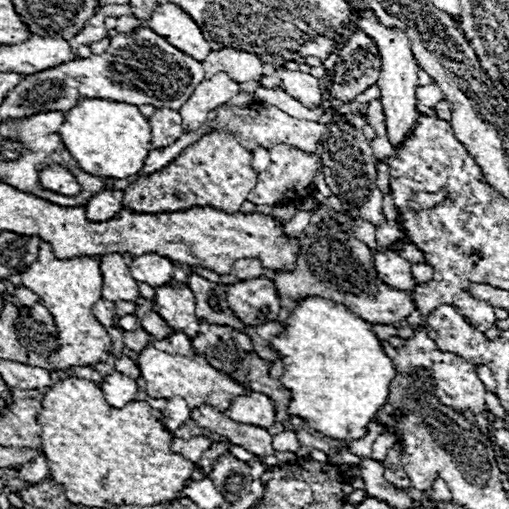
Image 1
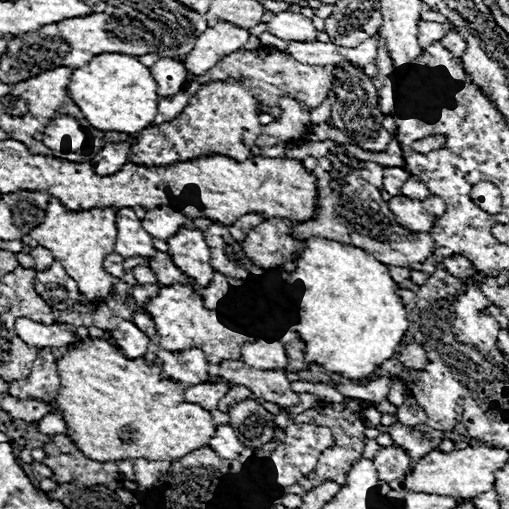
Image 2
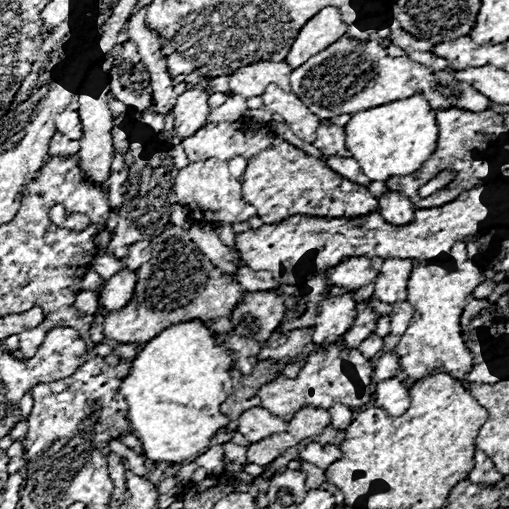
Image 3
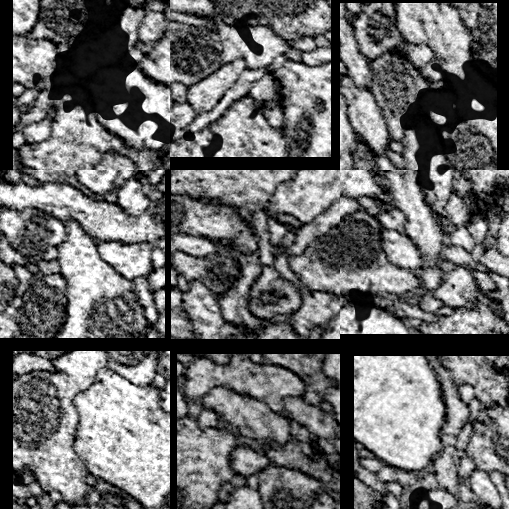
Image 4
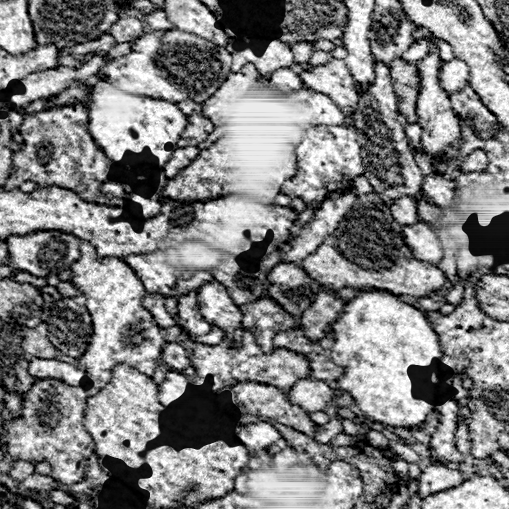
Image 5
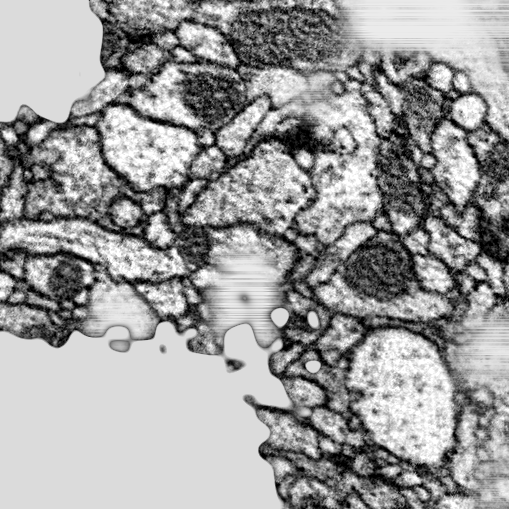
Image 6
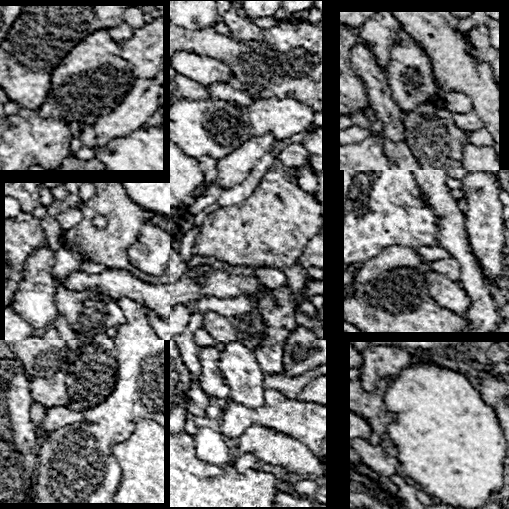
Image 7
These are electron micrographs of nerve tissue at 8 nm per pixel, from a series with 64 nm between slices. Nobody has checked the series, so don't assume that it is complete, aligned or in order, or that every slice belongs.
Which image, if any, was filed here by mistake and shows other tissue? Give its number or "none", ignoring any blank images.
none

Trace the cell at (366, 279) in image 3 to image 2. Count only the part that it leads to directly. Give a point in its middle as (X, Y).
(163, 223)

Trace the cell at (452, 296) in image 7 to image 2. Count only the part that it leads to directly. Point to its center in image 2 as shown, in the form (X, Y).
(406, 211)

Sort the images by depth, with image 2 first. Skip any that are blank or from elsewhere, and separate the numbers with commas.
2, 1, 3, 5, 6, 4, 7

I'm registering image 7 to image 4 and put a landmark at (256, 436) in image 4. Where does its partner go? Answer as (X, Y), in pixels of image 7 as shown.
(295, 475)

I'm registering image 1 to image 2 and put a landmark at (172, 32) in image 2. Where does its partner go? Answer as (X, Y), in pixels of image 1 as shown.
(168, 81)

